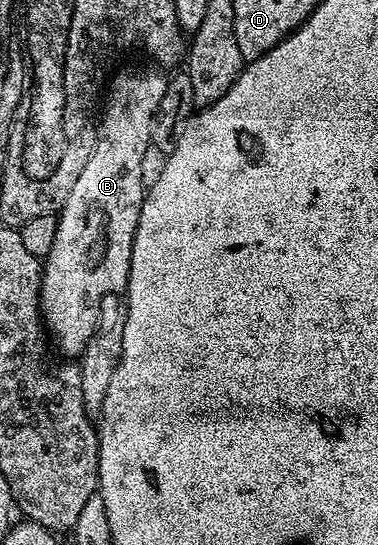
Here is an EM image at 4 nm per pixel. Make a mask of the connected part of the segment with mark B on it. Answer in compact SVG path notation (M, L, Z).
M152 68L129 69L108 82L107 96L99 113L99 124L95 129L93 150L87 159L87 167L83 167L79 179L75 179L71 195L67 195L67 203L61 208L57 219L55 243L43 261L39 290L41 319L44 328L53 332L54 343L69 359L80 358L93 338L97 329L99 303L112 293L124 294L129 283L131 251L135 243L139 211L147 192L147 186L143 183L143 155L151 143L151 119L155 115L155 107L159 107L159 99L163 91L167 91L166 74L161 74L164 72L160 68Z

